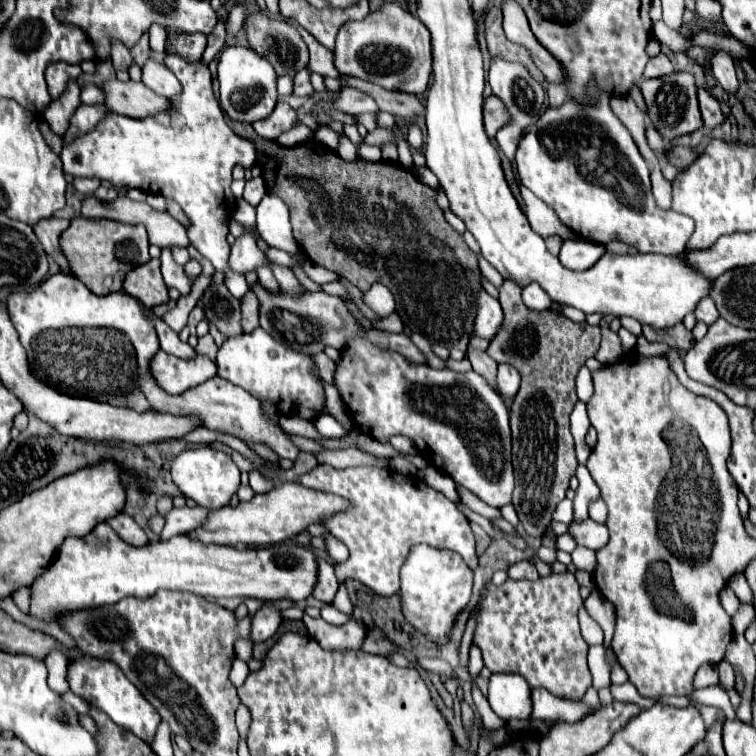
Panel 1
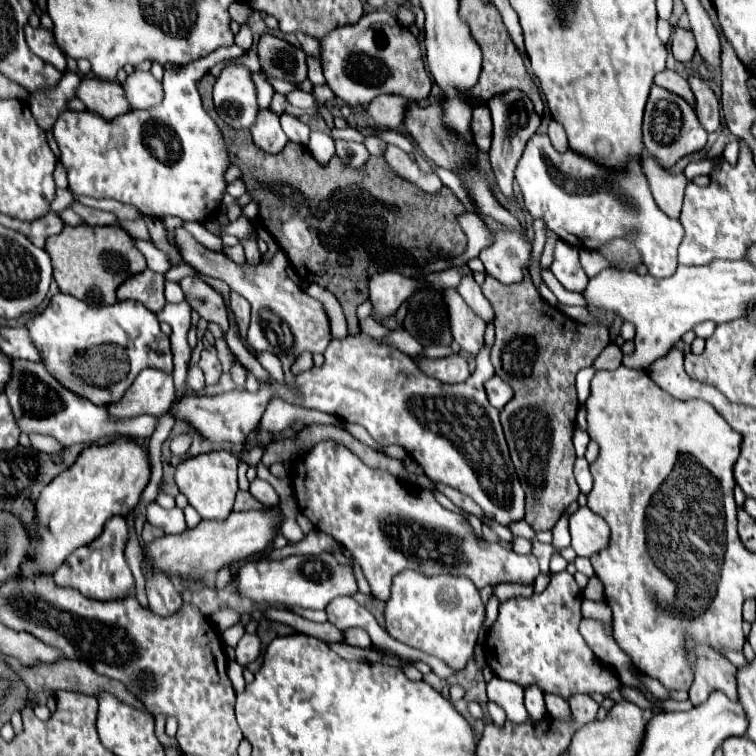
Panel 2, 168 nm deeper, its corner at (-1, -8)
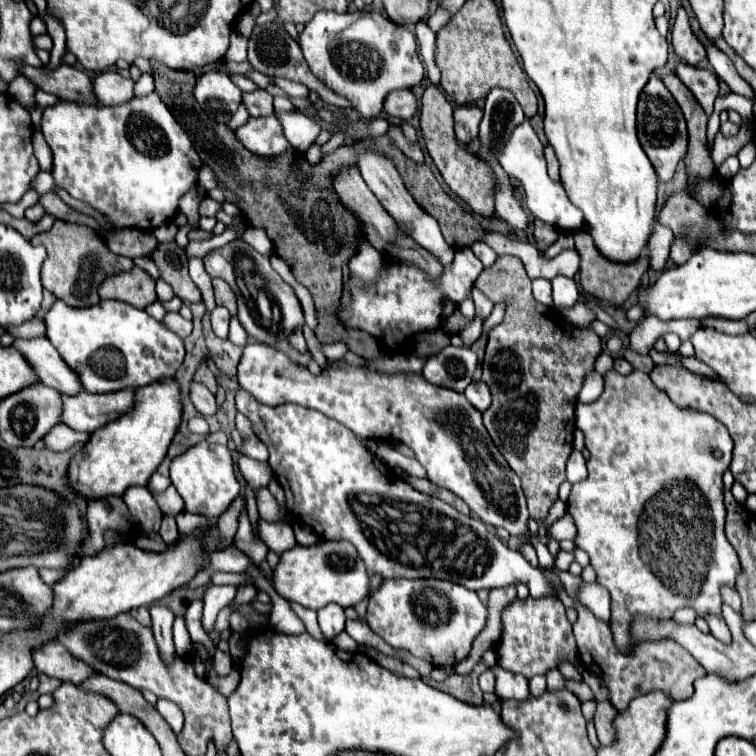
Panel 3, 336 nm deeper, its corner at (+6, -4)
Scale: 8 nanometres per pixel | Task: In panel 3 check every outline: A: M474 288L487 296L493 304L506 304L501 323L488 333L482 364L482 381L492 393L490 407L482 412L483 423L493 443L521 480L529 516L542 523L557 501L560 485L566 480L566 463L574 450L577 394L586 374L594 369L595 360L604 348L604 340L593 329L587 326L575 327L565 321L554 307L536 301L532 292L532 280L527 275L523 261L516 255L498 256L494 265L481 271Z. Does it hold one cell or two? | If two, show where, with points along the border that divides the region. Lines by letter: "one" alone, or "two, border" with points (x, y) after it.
A: one

